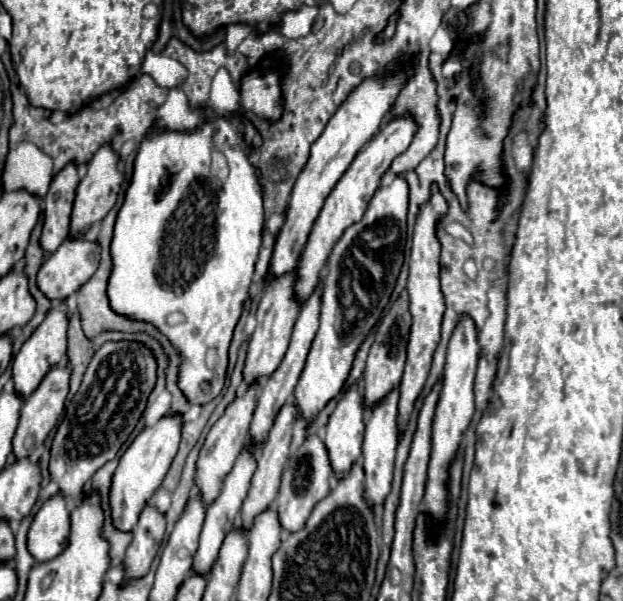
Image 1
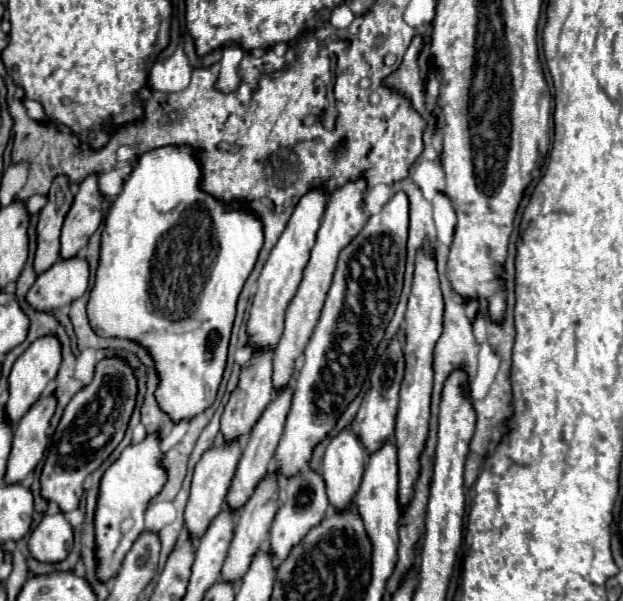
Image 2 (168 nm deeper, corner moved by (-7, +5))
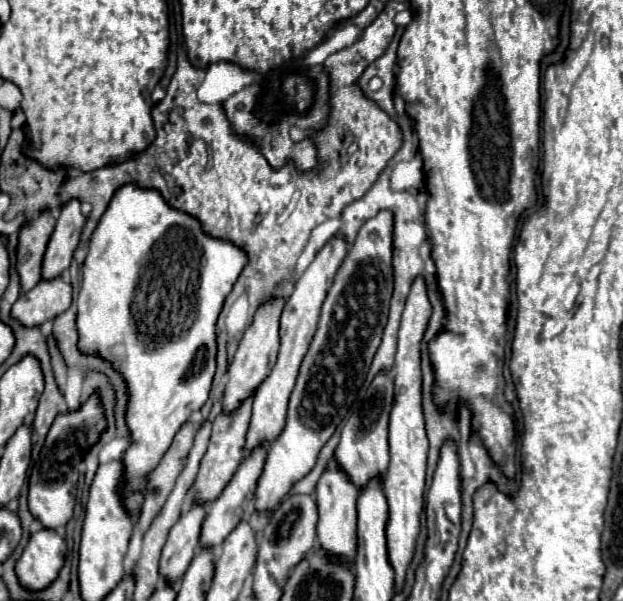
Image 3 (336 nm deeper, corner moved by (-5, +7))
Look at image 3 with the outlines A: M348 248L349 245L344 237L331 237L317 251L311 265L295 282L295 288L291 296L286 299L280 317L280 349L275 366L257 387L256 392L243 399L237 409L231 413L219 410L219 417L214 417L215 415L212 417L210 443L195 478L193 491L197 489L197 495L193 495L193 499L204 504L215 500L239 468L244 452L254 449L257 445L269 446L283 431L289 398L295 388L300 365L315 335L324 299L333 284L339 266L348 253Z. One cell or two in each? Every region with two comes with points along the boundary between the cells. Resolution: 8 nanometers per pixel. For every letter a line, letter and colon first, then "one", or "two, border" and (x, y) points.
A: two, border (254, 394), (244, 443), (246, 450)

